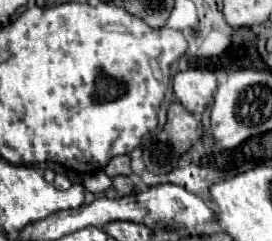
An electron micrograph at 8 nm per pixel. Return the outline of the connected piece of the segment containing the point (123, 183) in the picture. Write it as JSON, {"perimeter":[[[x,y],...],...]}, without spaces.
{"perimeter":[[[122,175],[112,179],[112,187],[116,189],[116,193],[118,193],[118,195],[128,195],[128,193],[132,193],[132,191],[134,191],[134,185],[132,185],[130,177],[122,177]]]}

